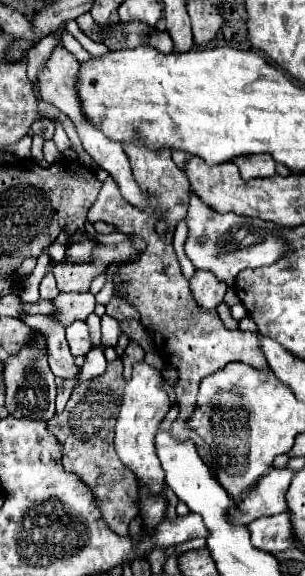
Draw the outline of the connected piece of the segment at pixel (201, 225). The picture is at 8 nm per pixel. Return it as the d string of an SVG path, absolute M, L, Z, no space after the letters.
M190 192L186 224L188 224L188 240L184 244L184 252L194 264L194 268L212 272L218 280L224 280L228 286L234 284L234 278L238 276L240 270L270 266L286 252L286 240L278 236L280 230L274 224L268 224L260 218L238 216L232 212L220 214L208 208L194 192Z

